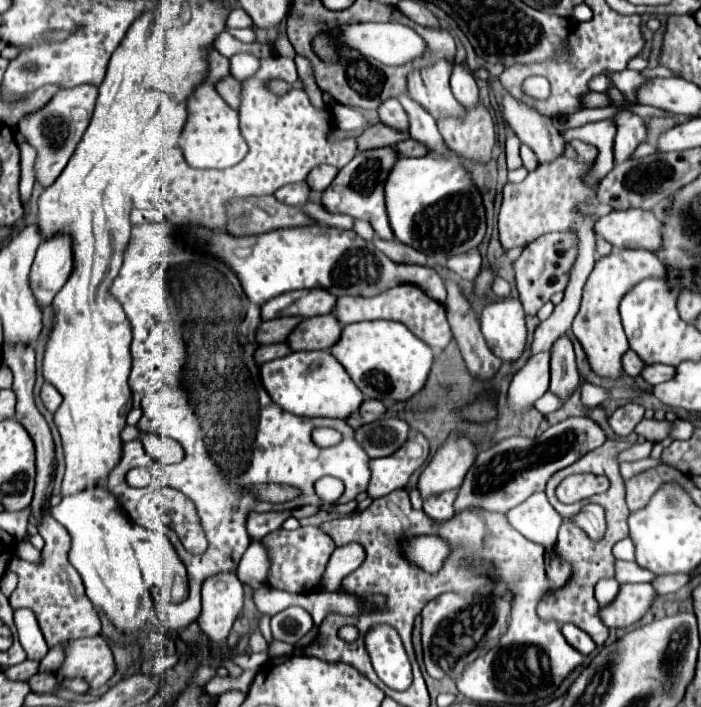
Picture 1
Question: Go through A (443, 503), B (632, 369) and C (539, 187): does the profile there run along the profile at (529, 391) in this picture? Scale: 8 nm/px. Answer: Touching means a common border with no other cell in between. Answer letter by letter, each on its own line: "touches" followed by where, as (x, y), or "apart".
A: apart
B: apart
C: touches (539, 351)

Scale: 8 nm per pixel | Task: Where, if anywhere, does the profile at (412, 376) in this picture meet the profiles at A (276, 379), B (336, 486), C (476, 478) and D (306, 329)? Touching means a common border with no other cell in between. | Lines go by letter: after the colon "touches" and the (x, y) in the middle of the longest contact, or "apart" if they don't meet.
A: touches (347, 373)
B: apart
C: apart
D: touches (337, 339)

